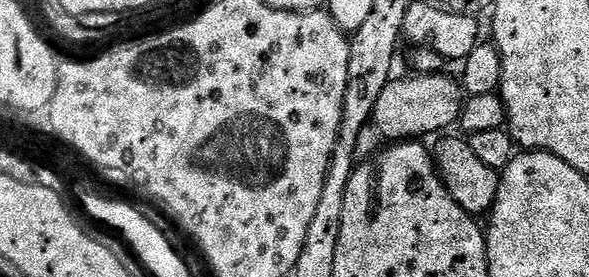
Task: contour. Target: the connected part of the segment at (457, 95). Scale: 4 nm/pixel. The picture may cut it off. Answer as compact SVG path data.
M410 74L404 80L393 78L381 90L373 117L373 127L387 142L415 142L434 132L446 133L450 124L458 121L465 93L458 79L450 80L450 75L420 76Z

